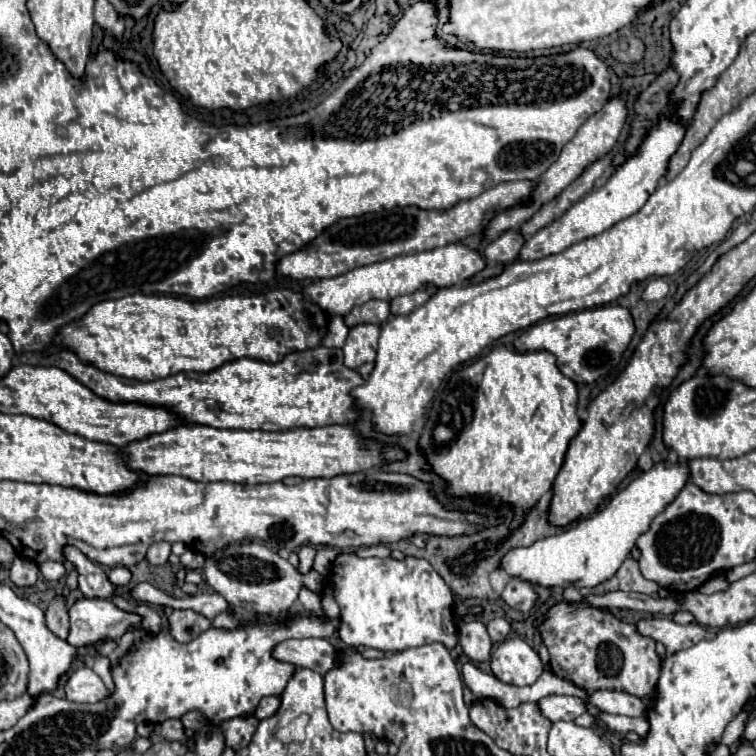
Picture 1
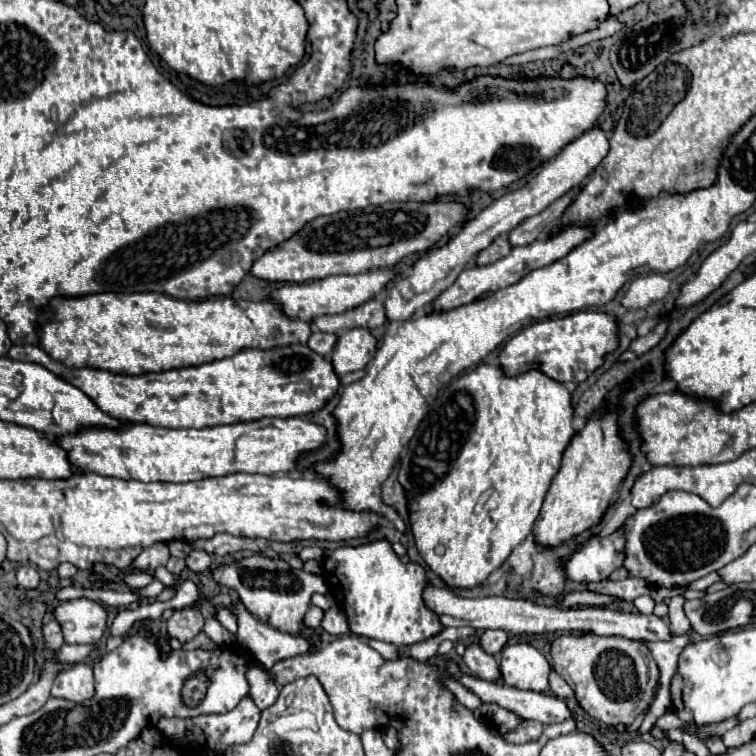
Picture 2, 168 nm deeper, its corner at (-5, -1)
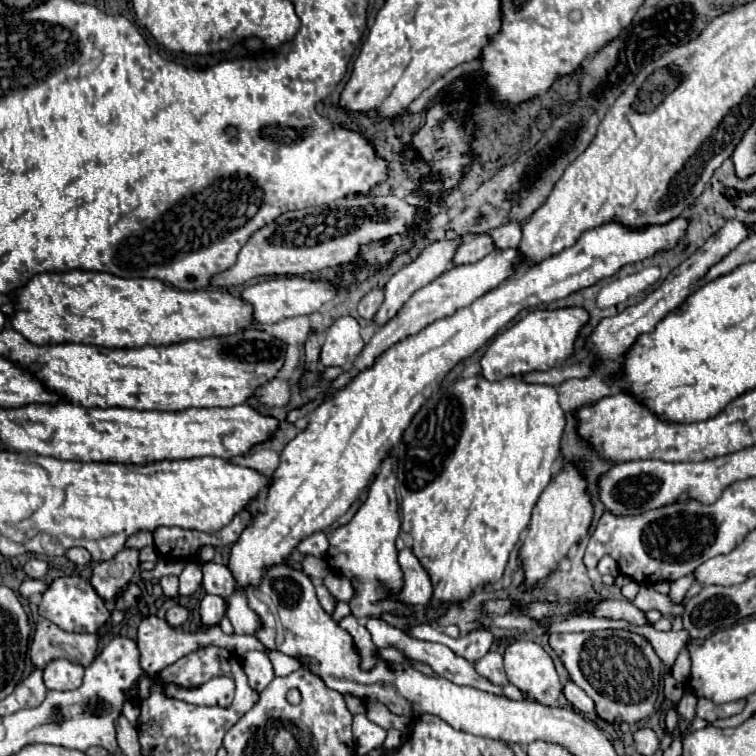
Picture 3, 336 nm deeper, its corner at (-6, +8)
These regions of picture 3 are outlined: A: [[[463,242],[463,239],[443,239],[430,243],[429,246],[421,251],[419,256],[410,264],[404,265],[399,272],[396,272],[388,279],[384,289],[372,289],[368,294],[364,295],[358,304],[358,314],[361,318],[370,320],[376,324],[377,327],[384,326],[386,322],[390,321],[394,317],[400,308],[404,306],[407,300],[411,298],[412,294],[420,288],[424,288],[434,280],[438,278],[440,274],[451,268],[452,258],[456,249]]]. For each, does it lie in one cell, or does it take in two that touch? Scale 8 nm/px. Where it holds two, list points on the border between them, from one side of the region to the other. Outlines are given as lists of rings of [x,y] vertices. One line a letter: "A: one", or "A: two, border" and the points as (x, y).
A: two, border (383, 289), (384, 297), (373, 315), (373, 319)

